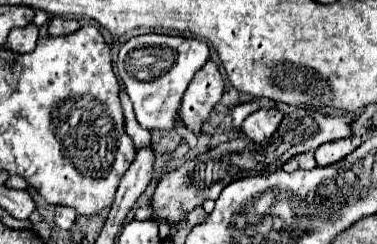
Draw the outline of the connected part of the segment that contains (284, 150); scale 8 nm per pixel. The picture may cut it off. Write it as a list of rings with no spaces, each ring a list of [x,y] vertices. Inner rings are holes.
[[[298,108],[286,114],[276,134],[272,134],[272,138],[262,144],[254,144],[248,138],[234,138],[216,148],[210,148],[206,154],[198,154],[192,160],[184,160],[182,166],[166,172],[156,186],[156,192],[150,198],[150,206],[152,206],[150,218],[156,222],[166,220],[170,226],[176,226],[178,222],[186,220],[186,216],[196,206],[202,206],[206,200],[216,200],[220,192],[238,176],[268,174],[272,170],[278,170],[286,160],[290,160],[300,152],[316,150],[326,142],[348,138],[348,136],[352,136],[348,116],[322,116],[320,112]]]

